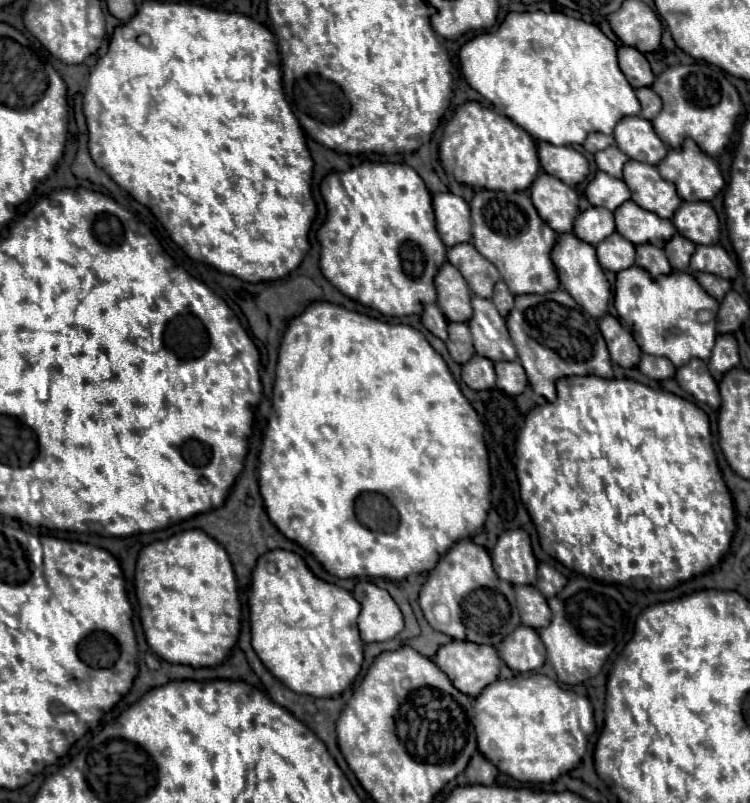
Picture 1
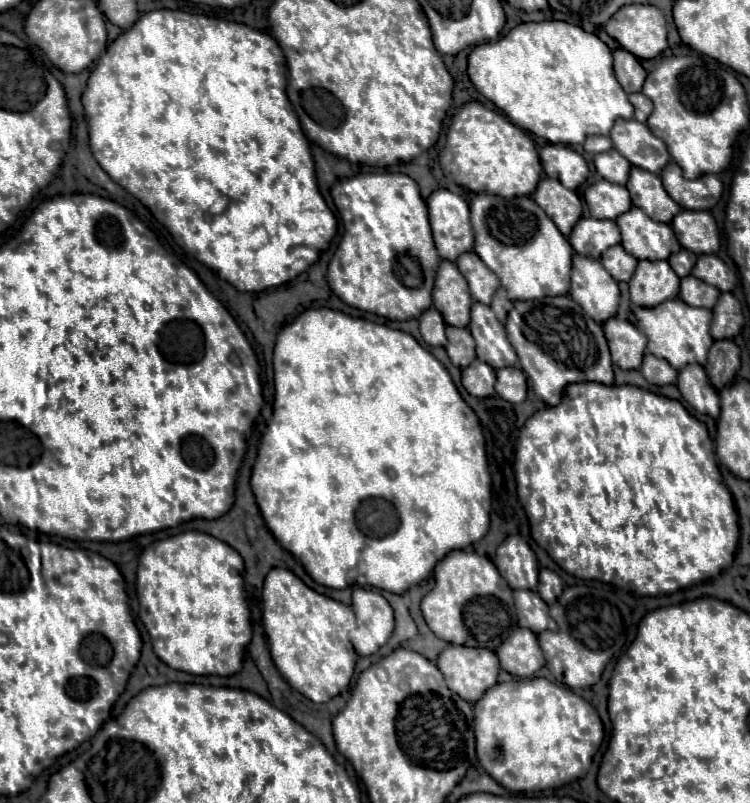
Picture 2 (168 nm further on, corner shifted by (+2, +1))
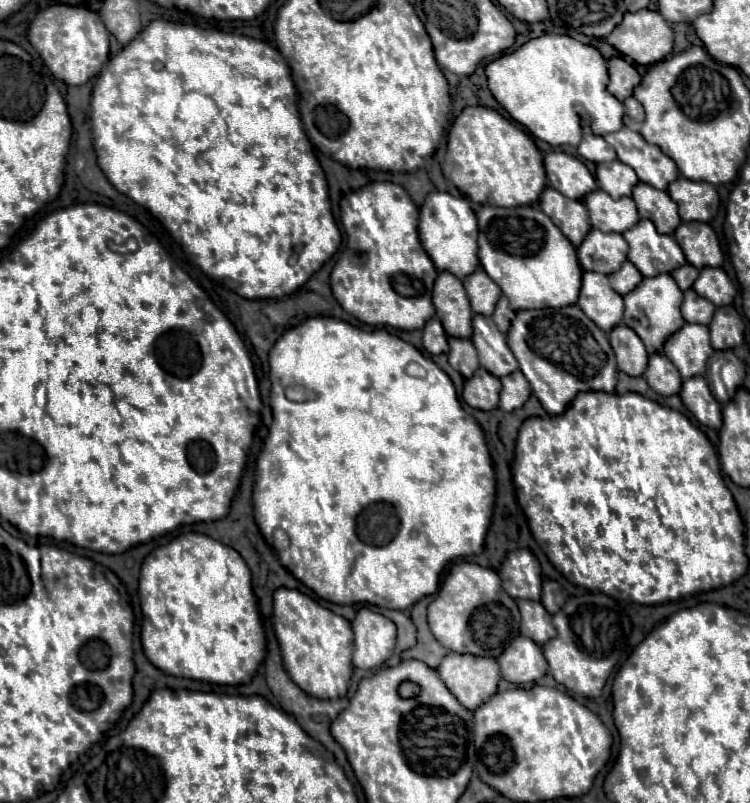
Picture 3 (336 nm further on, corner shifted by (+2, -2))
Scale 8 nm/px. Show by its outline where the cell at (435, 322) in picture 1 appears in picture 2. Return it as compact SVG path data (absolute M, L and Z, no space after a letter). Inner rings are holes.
M428 308L422 316L420 316L420 334L424 338L426 344L430 346L446 346L448 340L444 336L444 320L440 316L440 312L436 308Z

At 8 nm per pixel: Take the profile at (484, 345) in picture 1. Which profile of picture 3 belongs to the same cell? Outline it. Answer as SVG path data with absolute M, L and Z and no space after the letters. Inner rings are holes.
M476 313L472 325L474 325L472 343L478 351L480 365L496 377L504 377L516 371L518 361L506 343L506 335L498 331L492 317Z

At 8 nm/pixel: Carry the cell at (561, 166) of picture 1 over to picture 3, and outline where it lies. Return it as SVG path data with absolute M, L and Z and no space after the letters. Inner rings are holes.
M546 153L544 167L550 187L562 191L562 195L570 199L582 199L596 189L596 181L586 169L586 165L568 153Z

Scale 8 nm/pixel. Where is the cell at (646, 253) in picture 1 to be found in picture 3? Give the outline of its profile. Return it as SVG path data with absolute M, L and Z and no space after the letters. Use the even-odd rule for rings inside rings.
M658 273L656 277L644 277L642 283L624 295L624 323L636 331L636 335L646 343L648 353L660 353L662 343L670 333L682 327L684 319L680 313L682 289L674 283L670 273Z

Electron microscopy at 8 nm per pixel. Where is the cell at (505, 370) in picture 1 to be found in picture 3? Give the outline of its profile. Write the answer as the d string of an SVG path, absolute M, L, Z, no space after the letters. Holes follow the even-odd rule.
M514 371L506 377L500 379L502 381L502 391L500 391L500 409L502 411L514 411L518 407L522 407L530 395L530 385L526 381L526 377L522 375L522 371Z

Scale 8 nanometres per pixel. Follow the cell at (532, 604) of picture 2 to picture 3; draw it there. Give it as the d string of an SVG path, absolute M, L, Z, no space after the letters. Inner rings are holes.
M518 599L520 609L520 633L528 639L534 639L538 645L544 645L548 639L556 637L556 629L552 625L552 615L542 607L540 601Z

